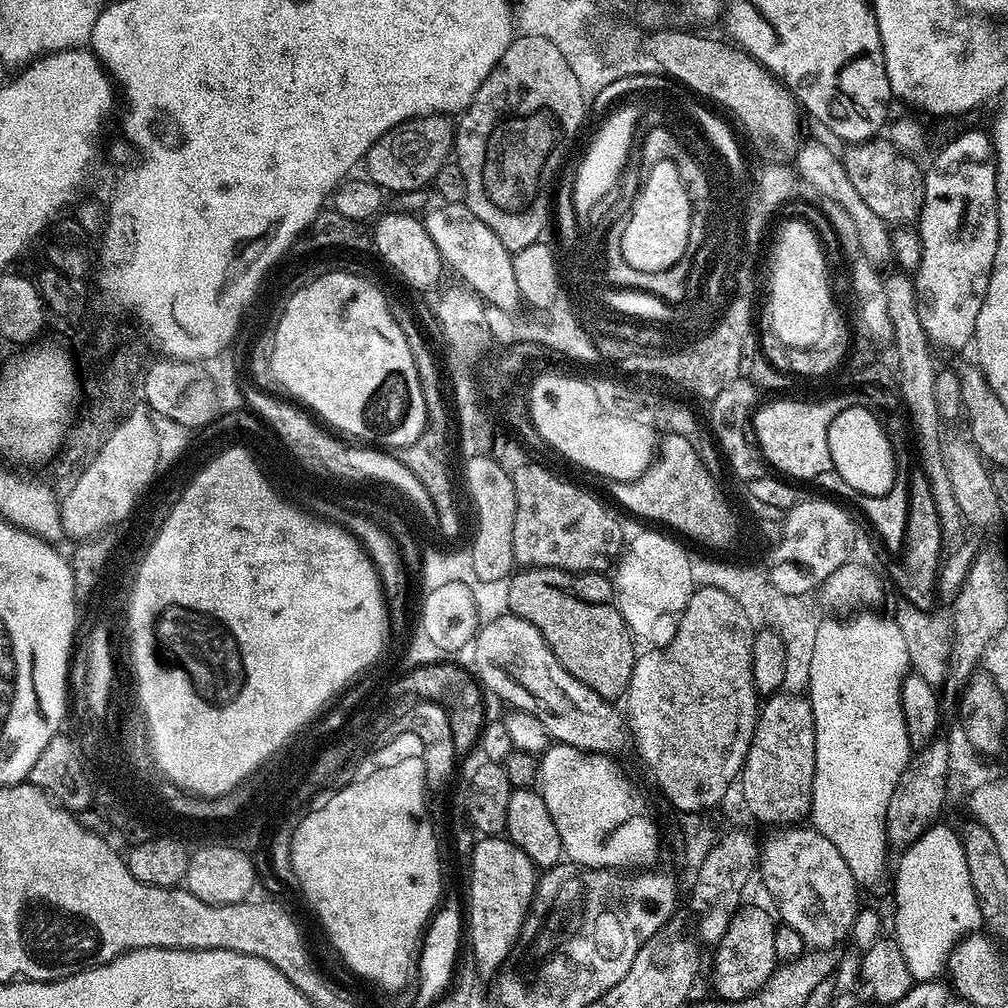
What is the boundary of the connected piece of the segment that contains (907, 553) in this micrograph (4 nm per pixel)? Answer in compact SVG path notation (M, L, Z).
M919 466L913 467L912 478L908 482L908 518L907 534L904 536L904 550L902 562L894 570L894 580L904 597L921 612L929 613L936 606L936 589L938 574L943 559L944 540L940 526L940 518L934 497L931 482Z

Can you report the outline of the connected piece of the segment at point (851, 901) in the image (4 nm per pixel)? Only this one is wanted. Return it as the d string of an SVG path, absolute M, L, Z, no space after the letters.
M788 826L780 832L763 849L759 858L759 871L764 871L764 884L768 887L770 895L776 899L775 911L780 911L779 919L789 924L812 950L832 950L845 939L849 939L852 927L855 924L855 918L862 907L861 889L856 883L854 874L850 874L850 866L846 866L846 858L838 854L838 846L830 842L815 828L811 826Z

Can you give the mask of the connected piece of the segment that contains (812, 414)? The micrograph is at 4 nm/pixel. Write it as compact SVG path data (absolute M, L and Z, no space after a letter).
M772 400L769 404L761 403L757 407L752 418L752 432L755 443L763 453L763 458L771 467L776 467L777 473L785 472L796 480L815 481L824 472L833 471L832 459L830 458L830 422L838 418L838 414L844 410L844 404L848 400L840 400L840 404L823 404L812 400Z

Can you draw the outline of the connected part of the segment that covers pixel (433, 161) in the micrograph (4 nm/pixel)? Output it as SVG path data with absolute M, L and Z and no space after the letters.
M437 114L434 116L415 116L413 120L407 120L401 124L396 124L374 146L370 146L366 157L368 164L367 179L373 180L385 193L392 192L416 192L419 188L424 188L433 183L441 166L449 161L454 152L454 124L447 115Z

